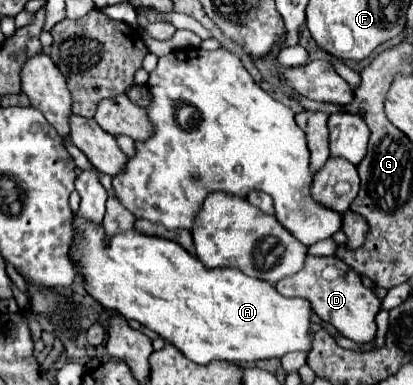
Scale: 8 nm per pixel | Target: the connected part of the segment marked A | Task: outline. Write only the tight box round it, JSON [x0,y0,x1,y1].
[72,218,314,364]

